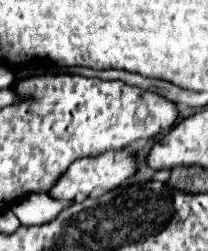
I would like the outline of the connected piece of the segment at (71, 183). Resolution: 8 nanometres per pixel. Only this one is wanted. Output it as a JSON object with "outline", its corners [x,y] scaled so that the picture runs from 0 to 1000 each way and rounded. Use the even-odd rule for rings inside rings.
{"outline":[[[582,598],[505,606],[505,614],[457,622],[457,629],[361,637],[332,661],[332,677],[284,709],[284,725],[236,757],[236,773],[255,789],[361,789],[375,769],[404,769],[442,789],[481,789],[490,773],[582,741],[639,693],[649,693],[649,629],[639,629],[639,614],[601,614]]]}

